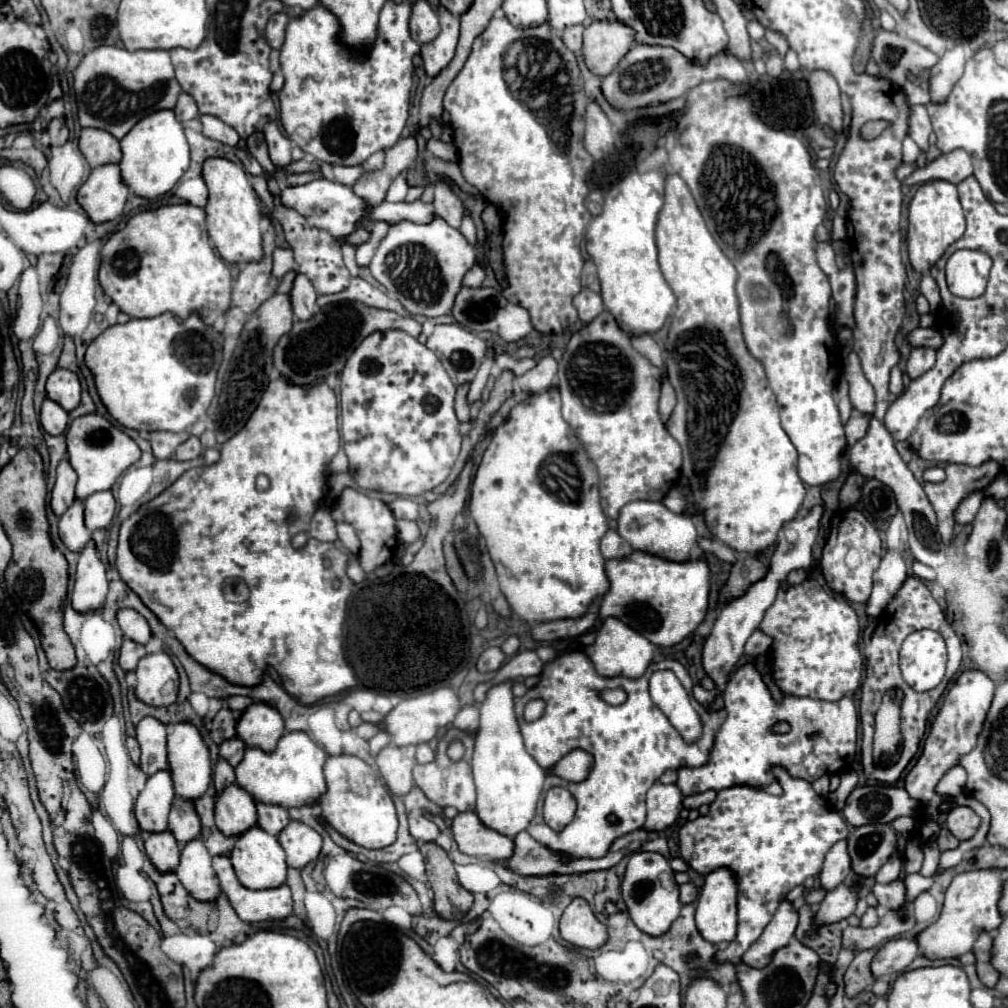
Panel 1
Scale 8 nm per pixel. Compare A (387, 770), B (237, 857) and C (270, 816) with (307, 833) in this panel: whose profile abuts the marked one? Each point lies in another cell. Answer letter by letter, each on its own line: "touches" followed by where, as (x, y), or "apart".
A: apart
B: touches (283, 850)
C: touches (284, 828)

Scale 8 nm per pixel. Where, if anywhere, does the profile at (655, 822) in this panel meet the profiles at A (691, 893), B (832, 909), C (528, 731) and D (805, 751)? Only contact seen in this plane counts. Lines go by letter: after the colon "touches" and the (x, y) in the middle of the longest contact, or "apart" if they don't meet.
A: apart
B: apart
C: touches (646, 802)
D: touches (679, 789)

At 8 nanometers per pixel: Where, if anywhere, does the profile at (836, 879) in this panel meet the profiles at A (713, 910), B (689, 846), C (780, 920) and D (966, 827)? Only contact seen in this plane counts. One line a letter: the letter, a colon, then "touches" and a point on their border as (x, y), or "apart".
A: apart
B: touches (825, 856)
C: apart
D: apart

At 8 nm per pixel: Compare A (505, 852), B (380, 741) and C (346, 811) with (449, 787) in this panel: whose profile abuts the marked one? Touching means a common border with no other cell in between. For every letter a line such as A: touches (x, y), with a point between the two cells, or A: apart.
A: touches (467, 811)
B: apart
C: apart

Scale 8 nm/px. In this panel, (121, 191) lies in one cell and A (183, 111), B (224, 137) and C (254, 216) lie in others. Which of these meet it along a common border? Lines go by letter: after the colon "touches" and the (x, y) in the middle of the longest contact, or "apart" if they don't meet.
A: apart
B: apart
C: apart

